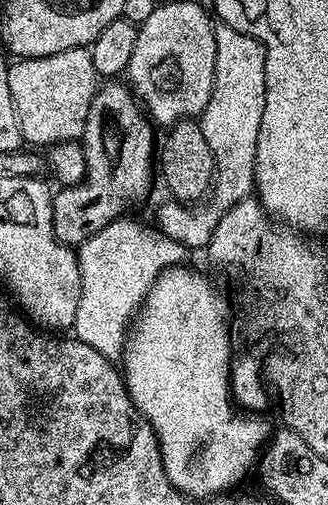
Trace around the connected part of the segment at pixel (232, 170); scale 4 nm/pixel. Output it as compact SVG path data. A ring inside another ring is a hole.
M223 23L214 24L214 87L210 95L210 103L206 103L204 112L198 118L203 135L210 150L213 151L215 173L212 179L210 196L203 203L181 203L175 199L168 202L156 213L155 224L164 236L174 239L185 250L203 250L214 235L214 227L222 219L224 213L230 211L242 198L253 192L256 176L254 175L254 159L258 151L258 127L262 127L262 111L266 107L266 51L258 39L246 35L242 31L234 31L234 27Z

